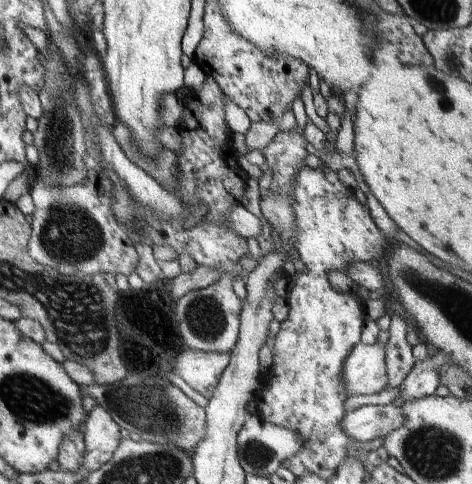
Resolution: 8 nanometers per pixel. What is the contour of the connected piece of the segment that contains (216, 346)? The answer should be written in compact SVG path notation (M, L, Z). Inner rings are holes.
M218 280L206 288L189 292L176 302L175 315L179 324L178 336L182 339L184 348L188 347L190 351L230 354L238 338L240 314L242 314L242 299L238 298L228 281Z

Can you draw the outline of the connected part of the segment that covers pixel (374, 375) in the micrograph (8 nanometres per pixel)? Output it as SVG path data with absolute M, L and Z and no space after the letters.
M356 344L344 360L342 382L346 386L346 396L376 394L386 388L385 346Z

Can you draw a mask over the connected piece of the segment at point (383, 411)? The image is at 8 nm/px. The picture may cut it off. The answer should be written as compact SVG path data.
M400 401L388 405L366 405L347 412L342 420L342 428L350 438L368 442L400 428L404 424L404 414L400 410Z

